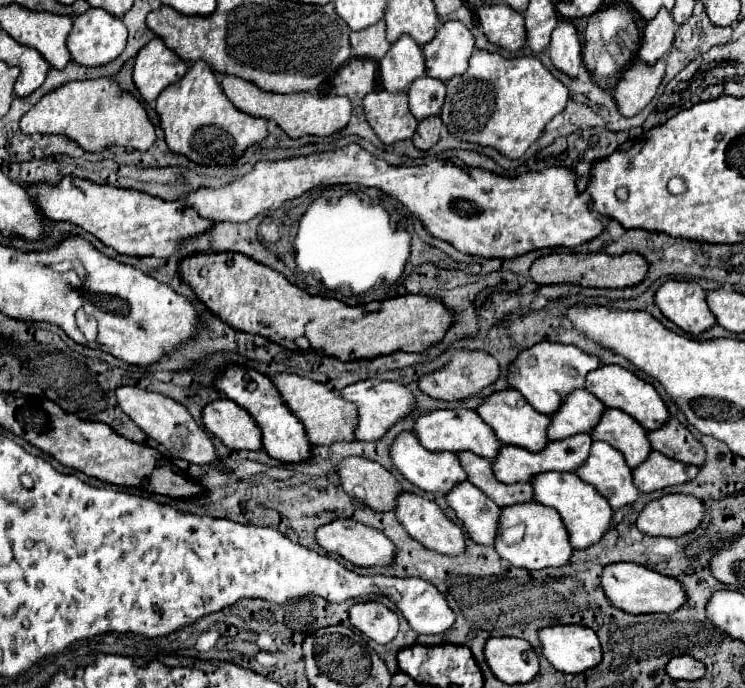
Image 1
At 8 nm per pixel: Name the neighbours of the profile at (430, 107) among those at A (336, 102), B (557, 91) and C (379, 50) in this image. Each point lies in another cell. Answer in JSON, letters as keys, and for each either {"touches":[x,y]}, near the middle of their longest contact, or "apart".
{"A":"apart","B":{"touches":[445,98]},"C":"apart"}

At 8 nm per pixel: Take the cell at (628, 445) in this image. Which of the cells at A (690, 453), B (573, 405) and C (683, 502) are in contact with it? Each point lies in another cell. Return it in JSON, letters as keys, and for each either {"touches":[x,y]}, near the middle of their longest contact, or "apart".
{"A":{"touches":[649,441]},"B":{"touches":[598,420]},"C":"apart"}

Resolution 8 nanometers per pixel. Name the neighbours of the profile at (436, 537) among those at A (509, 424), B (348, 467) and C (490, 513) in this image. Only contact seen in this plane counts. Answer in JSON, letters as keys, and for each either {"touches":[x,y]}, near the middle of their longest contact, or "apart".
{"A":"apart","B":{"touches":[395,501]},"C":{"touches":[461,528]}}

